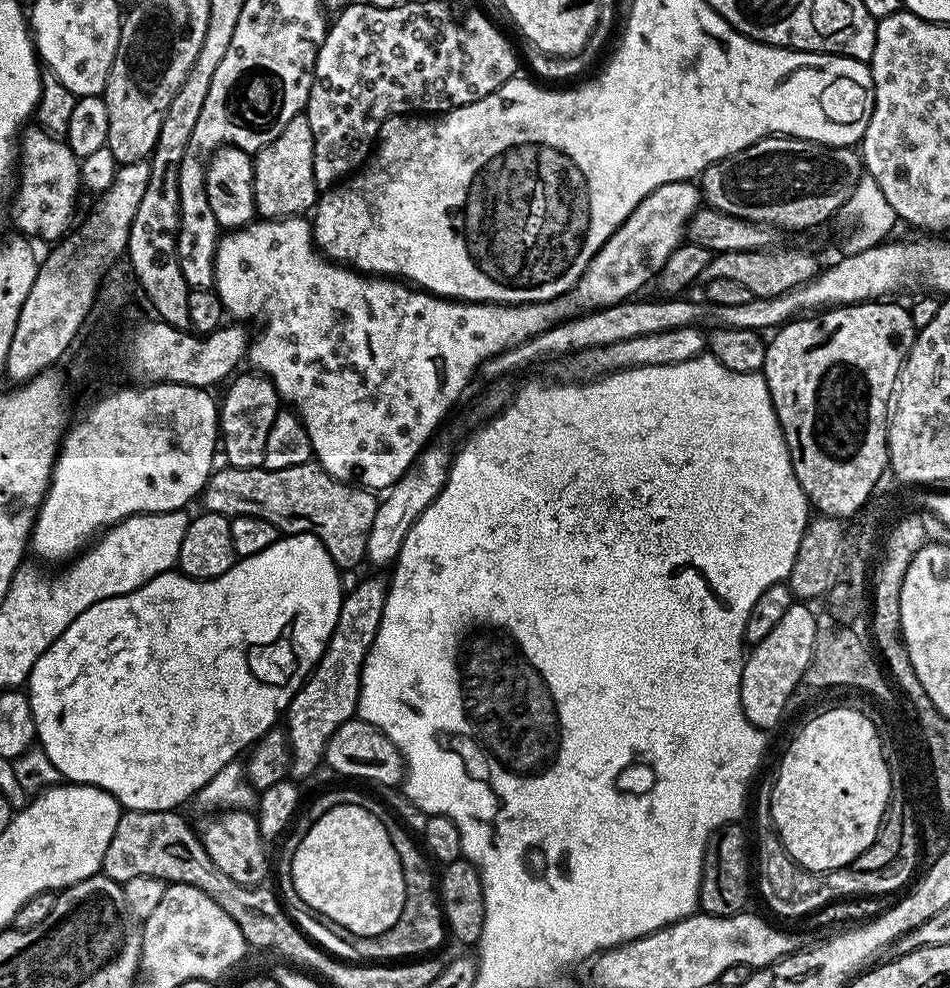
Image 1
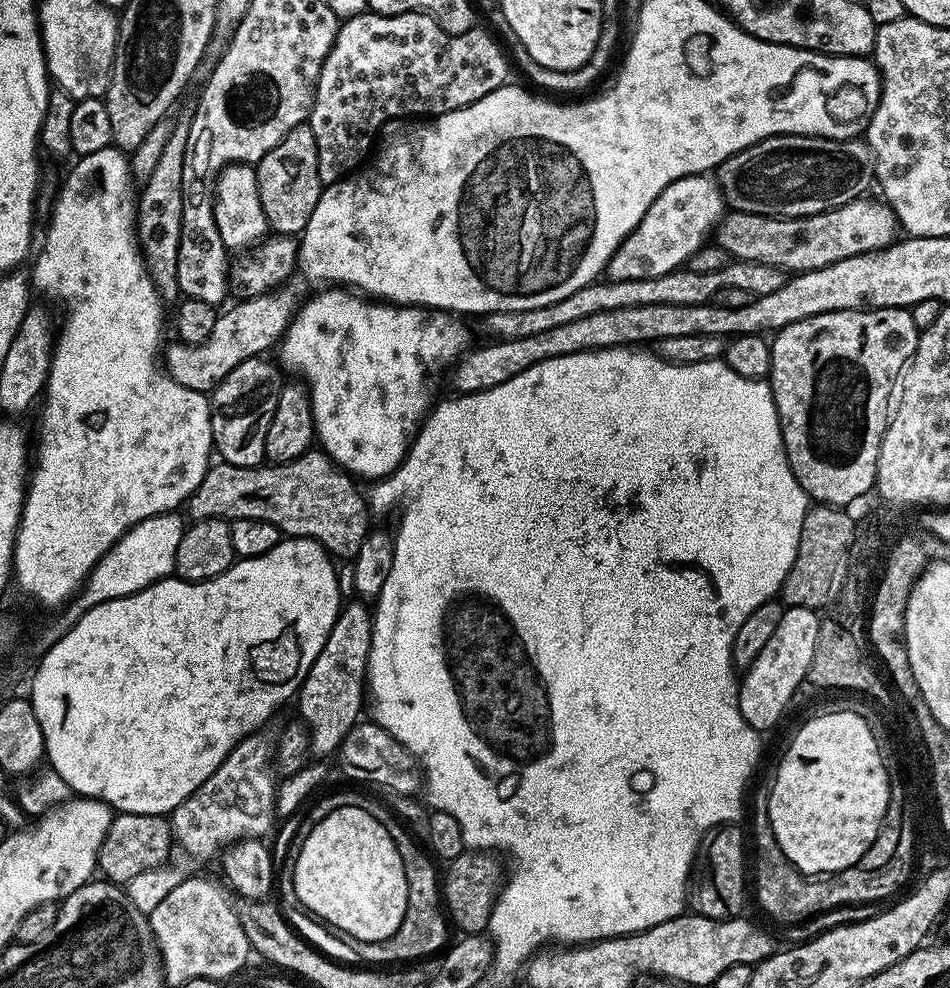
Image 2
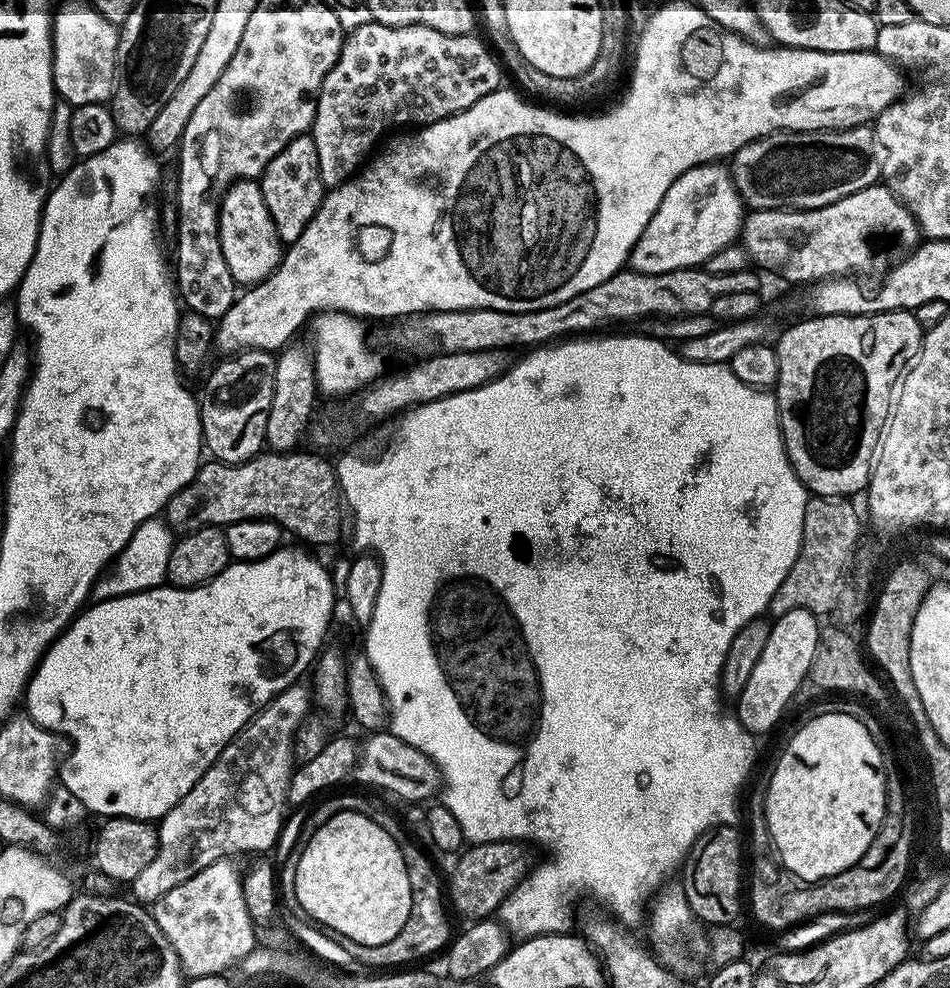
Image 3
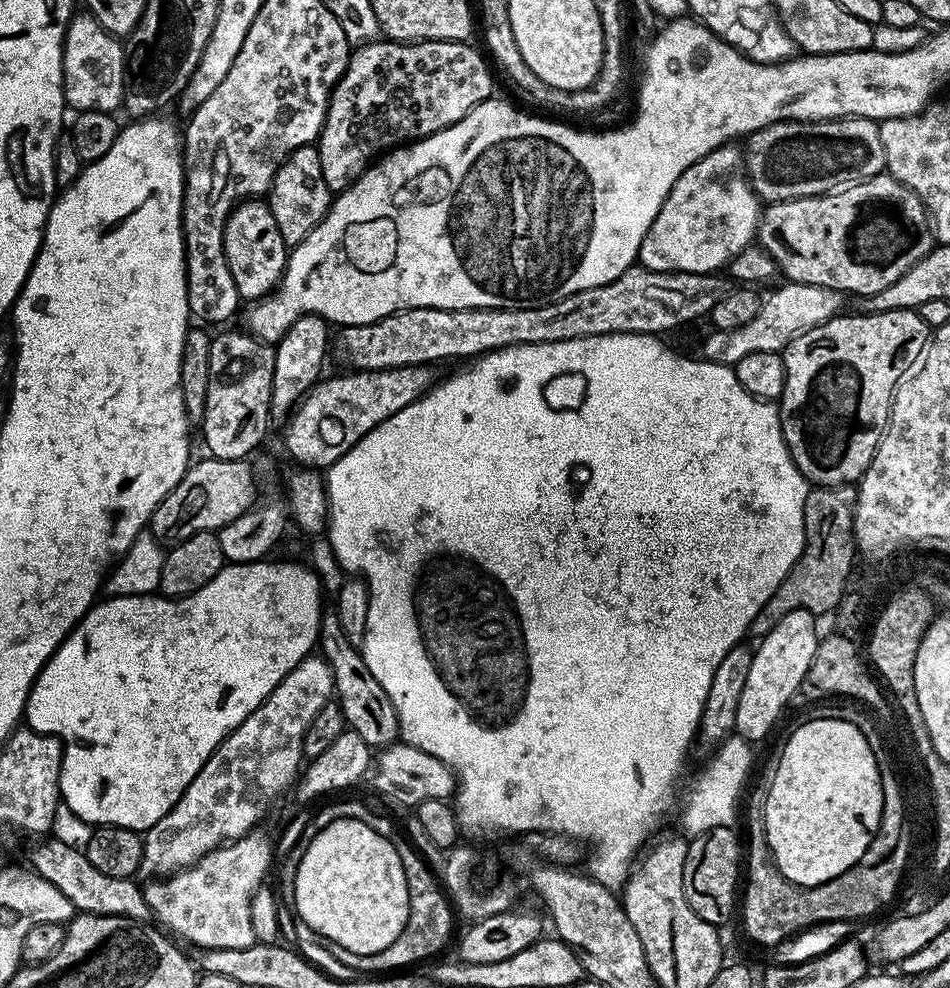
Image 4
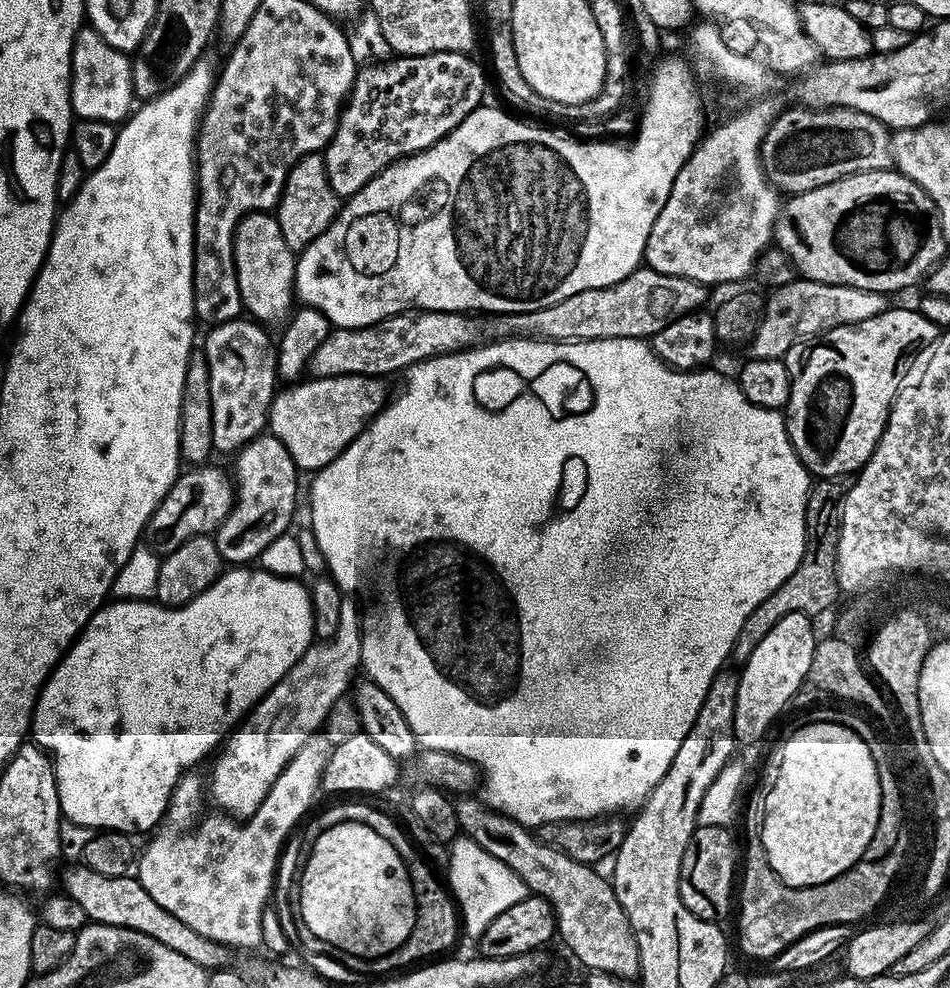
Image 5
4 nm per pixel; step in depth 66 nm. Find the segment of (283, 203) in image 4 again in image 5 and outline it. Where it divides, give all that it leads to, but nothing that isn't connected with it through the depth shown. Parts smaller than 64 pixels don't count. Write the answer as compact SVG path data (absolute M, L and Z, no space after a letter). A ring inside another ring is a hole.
M309 152L297 164L292 165L284 183L284 193L276 203L274 215L278 226L282 226L282 238L286 238L286 246L294 253L303 252L318 234L322 234L334 222L340 212L342 197L334 194L330 186L330 178L326 174L324 157L319 152Z

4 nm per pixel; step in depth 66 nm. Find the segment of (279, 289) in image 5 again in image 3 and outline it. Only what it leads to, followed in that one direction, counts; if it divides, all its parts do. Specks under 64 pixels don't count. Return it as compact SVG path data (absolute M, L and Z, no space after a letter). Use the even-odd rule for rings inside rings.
M235 180L226 190L220 203L220 241L222 258L226 258L226 266L230 266L230 274L237 285L261 284L280 265L282 241L274 226L274 218L270 218L270 210L266 210L266 198L262 198L262 190L256 180Z

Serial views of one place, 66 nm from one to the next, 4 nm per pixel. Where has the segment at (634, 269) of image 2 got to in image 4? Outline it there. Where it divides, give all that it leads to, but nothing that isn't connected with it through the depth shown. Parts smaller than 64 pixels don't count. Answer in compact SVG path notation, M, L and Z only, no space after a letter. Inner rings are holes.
M725 146L714 150L706 154L706 158L694 162L694 166L674 182L658 218L654 218L650 230L646 230L646 238L642 238L639 263L651 272L719 273L729 260L757 239L761 211L762 201L748 182L741 149Z

